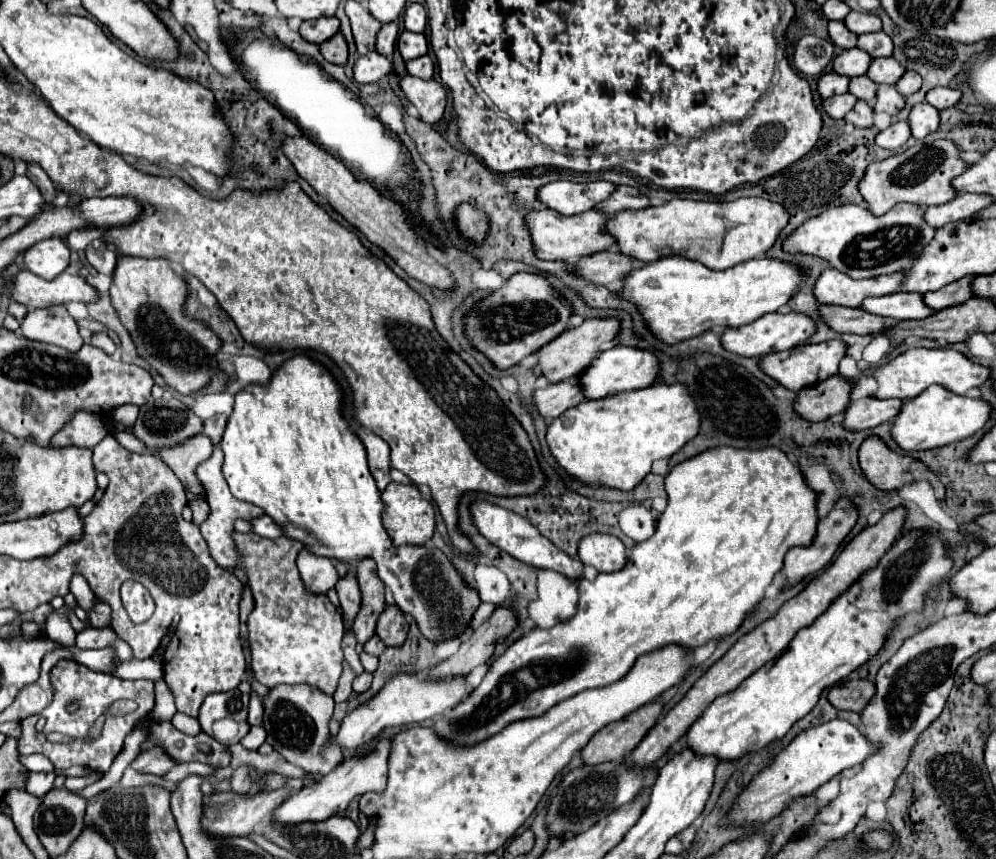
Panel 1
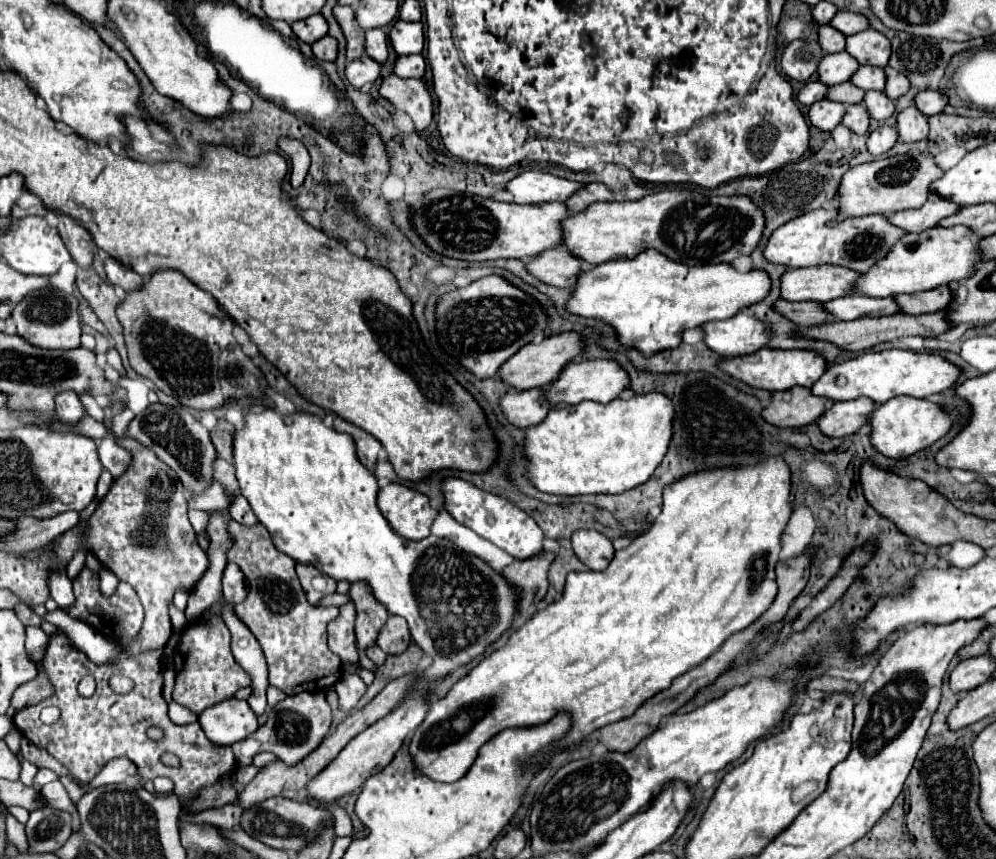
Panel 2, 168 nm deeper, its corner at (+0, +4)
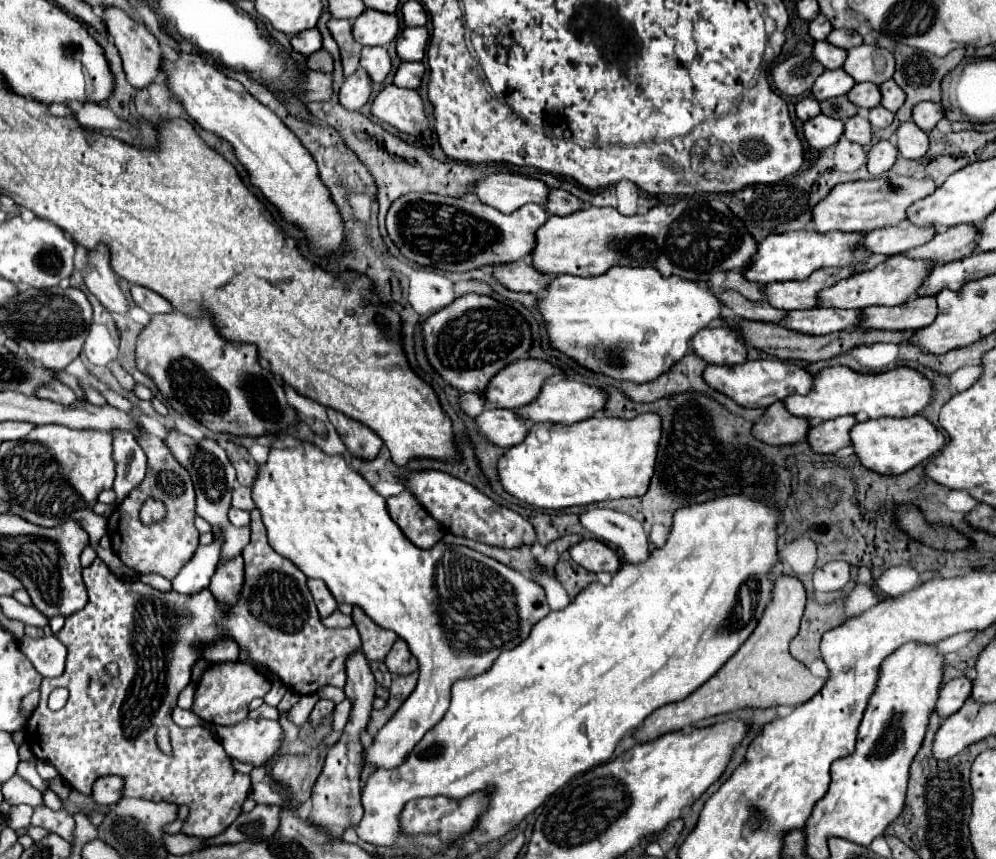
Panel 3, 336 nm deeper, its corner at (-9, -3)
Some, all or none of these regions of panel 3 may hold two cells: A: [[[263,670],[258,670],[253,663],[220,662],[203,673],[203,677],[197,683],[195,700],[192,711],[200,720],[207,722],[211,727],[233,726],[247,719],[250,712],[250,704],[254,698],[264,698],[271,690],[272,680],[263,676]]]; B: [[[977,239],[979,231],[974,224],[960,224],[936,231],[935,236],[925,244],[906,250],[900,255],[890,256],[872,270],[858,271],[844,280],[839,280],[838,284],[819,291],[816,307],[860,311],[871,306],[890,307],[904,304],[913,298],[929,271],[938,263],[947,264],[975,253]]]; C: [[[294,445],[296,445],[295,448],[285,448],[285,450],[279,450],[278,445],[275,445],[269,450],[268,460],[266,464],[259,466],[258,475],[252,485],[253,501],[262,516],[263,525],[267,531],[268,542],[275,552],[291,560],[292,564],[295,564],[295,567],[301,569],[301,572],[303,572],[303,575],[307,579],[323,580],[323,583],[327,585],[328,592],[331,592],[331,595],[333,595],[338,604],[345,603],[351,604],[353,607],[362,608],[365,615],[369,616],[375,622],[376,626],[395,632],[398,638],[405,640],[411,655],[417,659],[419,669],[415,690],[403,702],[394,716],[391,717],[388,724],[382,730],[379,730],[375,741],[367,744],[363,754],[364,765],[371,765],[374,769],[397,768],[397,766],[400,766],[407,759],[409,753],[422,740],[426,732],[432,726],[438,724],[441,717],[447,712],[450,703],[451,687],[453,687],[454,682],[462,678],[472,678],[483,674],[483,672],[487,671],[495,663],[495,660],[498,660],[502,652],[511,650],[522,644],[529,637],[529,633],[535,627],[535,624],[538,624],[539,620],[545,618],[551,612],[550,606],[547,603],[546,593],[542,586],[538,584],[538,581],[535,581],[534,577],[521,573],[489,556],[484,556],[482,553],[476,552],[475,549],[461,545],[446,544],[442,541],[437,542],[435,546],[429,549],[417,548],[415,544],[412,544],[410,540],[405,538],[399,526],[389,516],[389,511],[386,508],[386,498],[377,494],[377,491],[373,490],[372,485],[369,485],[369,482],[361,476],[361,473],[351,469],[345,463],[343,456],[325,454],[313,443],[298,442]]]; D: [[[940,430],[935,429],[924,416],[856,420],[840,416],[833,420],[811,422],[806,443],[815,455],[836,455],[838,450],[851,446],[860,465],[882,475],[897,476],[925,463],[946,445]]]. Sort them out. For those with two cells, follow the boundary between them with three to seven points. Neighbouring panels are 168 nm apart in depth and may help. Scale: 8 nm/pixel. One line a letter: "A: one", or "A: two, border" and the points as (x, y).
A: one
B: two, border (901, 254), (914, 259), (924, 259), (934, 265)
C: one
D: two, border (857, 420), (848, 433), (850, 445)

